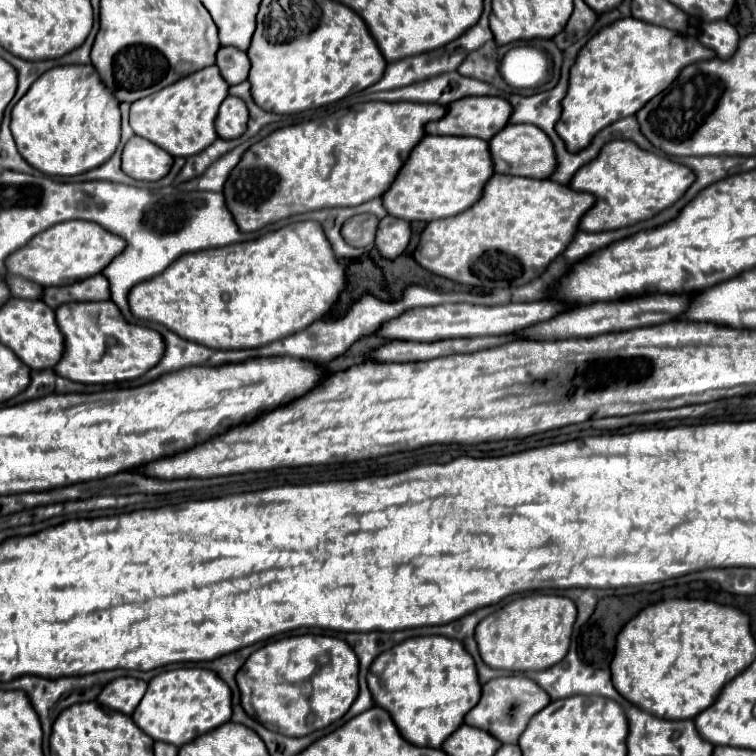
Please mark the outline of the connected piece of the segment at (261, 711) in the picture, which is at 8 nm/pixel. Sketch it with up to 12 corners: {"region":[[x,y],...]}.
{"region":[[287,636],[237,672],[243,710],[307,736],[357,698],[359,660]]}

